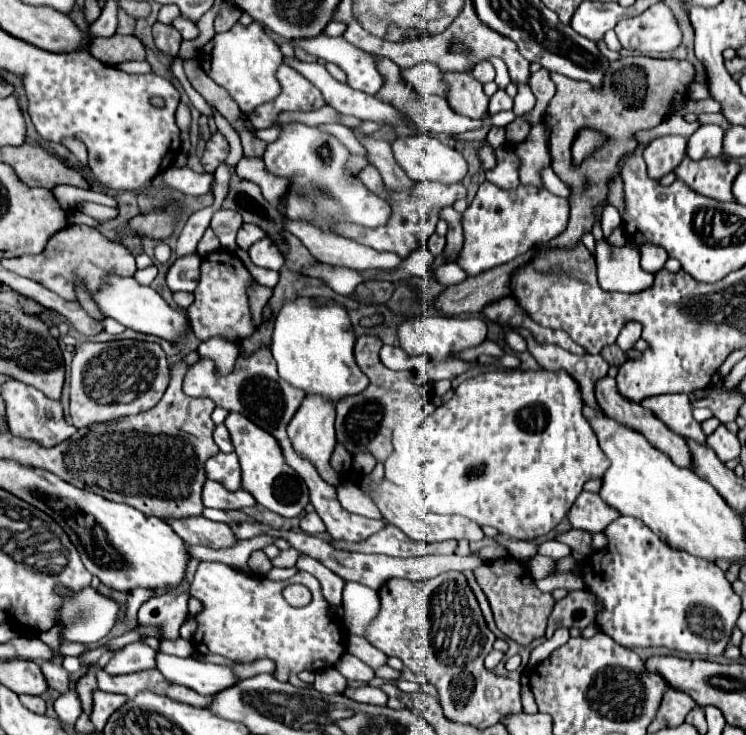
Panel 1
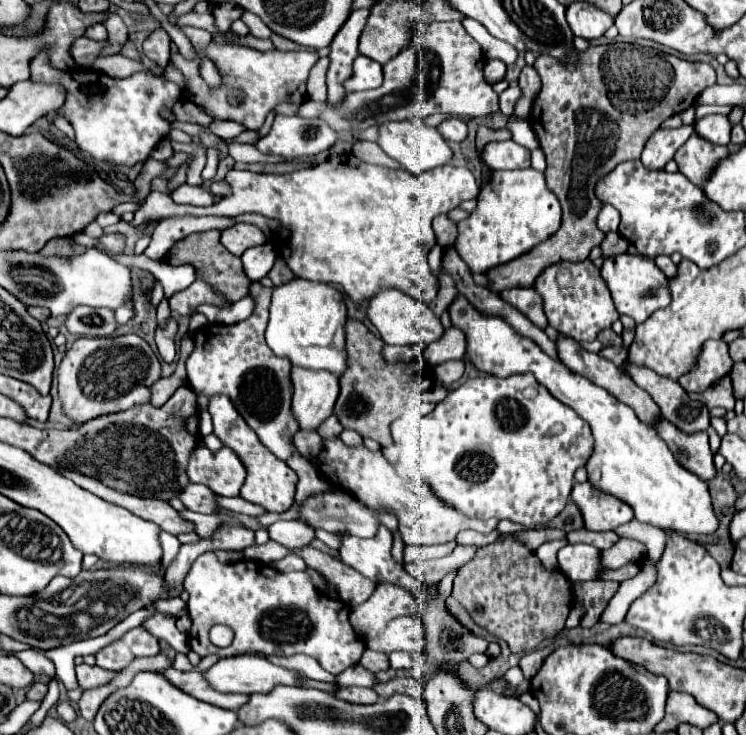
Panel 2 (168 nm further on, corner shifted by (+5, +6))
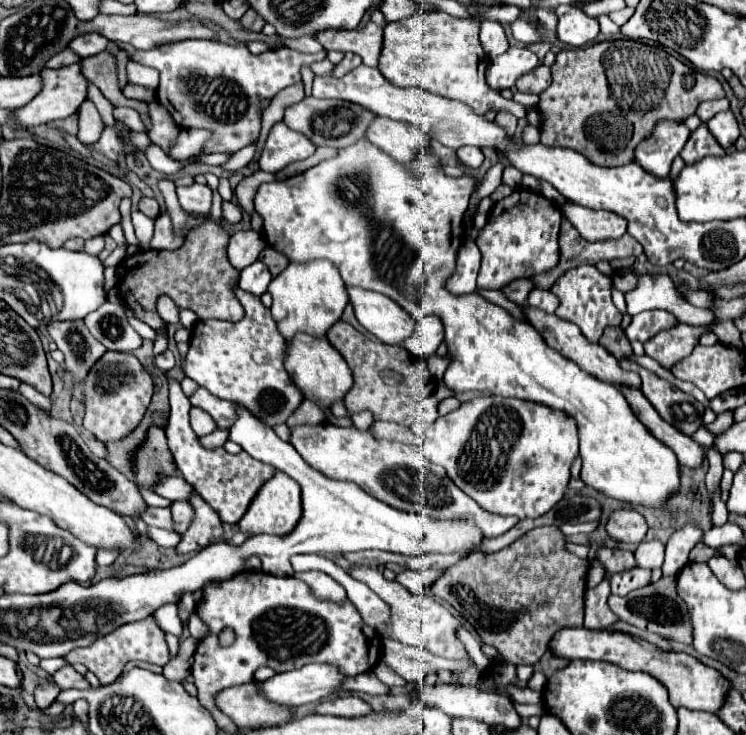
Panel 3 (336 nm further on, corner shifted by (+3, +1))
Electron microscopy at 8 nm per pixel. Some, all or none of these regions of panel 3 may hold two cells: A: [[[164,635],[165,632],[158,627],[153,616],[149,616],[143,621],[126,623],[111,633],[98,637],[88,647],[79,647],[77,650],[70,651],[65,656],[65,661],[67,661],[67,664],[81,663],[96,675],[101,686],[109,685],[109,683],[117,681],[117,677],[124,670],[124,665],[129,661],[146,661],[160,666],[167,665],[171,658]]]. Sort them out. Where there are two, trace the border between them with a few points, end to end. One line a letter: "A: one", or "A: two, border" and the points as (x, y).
A: one

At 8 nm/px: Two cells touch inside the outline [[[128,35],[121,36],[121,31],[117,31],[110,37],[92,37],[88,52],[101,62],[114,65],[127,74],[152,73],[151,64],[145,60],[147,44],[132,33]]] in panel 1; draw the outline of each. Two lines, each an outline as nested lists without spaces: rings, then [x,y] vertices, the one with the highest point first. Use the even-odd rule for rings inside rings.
[[[117,31],[110,37],[92,37],[88,52],[109,66],[117,66],[127,61],[143,61],[147,44],[132,33],[121,36]]]
[[[147,60],[143,61],[127,61],[116,66],[117,69],[127,72],[127,74],[142,75],[152,73],[151,64]]]

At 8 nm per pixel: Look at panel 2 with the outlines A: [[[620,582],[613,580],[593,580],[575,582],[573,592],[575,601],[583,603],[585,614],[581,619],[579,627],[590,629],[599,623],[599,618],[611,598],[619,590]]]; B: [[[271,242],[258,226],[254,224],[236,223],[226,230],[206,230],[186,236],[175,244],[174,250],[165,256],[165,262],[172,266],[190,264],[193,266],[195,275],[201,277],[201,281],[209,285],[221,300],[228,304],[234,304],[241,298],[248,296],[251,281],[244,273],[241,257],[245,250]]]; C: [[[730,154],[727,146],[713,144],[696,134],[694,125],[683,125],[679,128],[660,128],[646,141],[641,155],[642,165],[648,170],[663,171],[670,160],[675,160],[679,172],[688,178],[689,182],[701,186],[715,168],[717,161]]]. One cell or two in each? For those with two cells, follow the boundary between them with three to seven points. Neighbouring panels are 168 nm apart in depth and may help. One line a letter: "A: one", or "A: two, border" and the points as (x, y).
A: one
B: two, border (223, 231), (220, 235), (220, 242), (229, 252), (240, 257)
C: two, border (694, 131), (677, 149), (673, 155), (674, 158)

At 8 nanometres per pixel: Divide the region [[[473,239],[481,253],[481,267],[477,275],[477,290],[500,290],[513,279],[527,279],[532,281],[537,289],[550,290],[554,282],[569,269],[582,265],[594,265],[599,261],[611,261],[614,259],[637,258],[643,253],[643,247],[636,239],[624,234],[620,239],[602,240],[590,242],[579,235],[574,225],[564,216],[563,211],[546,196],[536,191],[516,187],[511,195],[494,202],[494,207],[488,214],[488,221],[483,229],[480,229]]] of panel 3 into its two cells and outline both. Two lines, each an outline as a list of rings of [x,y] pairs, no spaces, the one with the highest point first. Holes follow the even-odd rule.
[[[516,187],[511,195],[494,202],[488,221],[473,239],[481,253],[477,290],[500,290],[513,279],[527,279],[549,271],[559,262],[559,232],[563,211],[546,196]]]
[[[563,216],[559,232],[559,262],[557,266],[552,267],[552,269],[542,274],[534,275],[530,277],[529,280],[532,281],[532,284],[534,284],[537,289],[550,290],[553,283],[558,280],[558,277],[561,277],[566,271],[569,271],[569,269],[582,265],[596,266],[596,264],[602,260],[610,262],[614,259],[637,258],[642,253],[642,245],[627,234],[622,235],[620,239],[590,242],[590,240],[584,239],[582,235],[579,235],[574,225],[568,221],[566,216]]]

